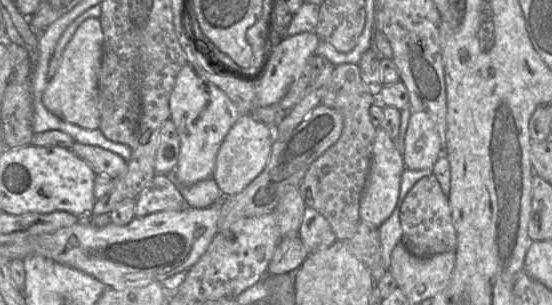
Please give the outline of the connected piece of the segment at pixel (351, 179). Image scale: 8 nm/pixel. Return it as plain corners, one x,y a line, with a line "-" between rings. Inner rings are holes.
358,64
335,66
329,86
321,99
327,107
337,109
344,118
339,139
307,169
300,185
300,193
307,206
318,211
330,224
337,240
349,240
360,219
361,194
369,173
377,128
372,124
369,109
376,101
360,77

